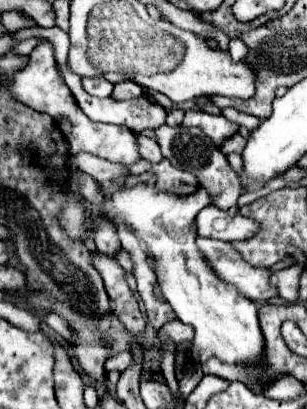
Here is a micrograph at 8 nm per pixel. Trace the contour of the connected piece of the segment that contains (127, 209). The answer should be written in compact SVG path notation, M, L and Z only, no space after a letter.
M136 185L132 189L124 187L122 191L112 193L112 197L106 197L98 213L104 213L114 223L126 223L146 245L146 251L156 259L156 277L166 301L182 323L194 327L194 363L204 363L210 357L216 357L226 365L266 371L266 345L258 325L256 303L242 297L232 285L224 285L224 281L220 281L208 267L204 255L194 243L194 219L198 211L210 203L212 199L206 189L198 189L188 197L178 197L154 187Z

